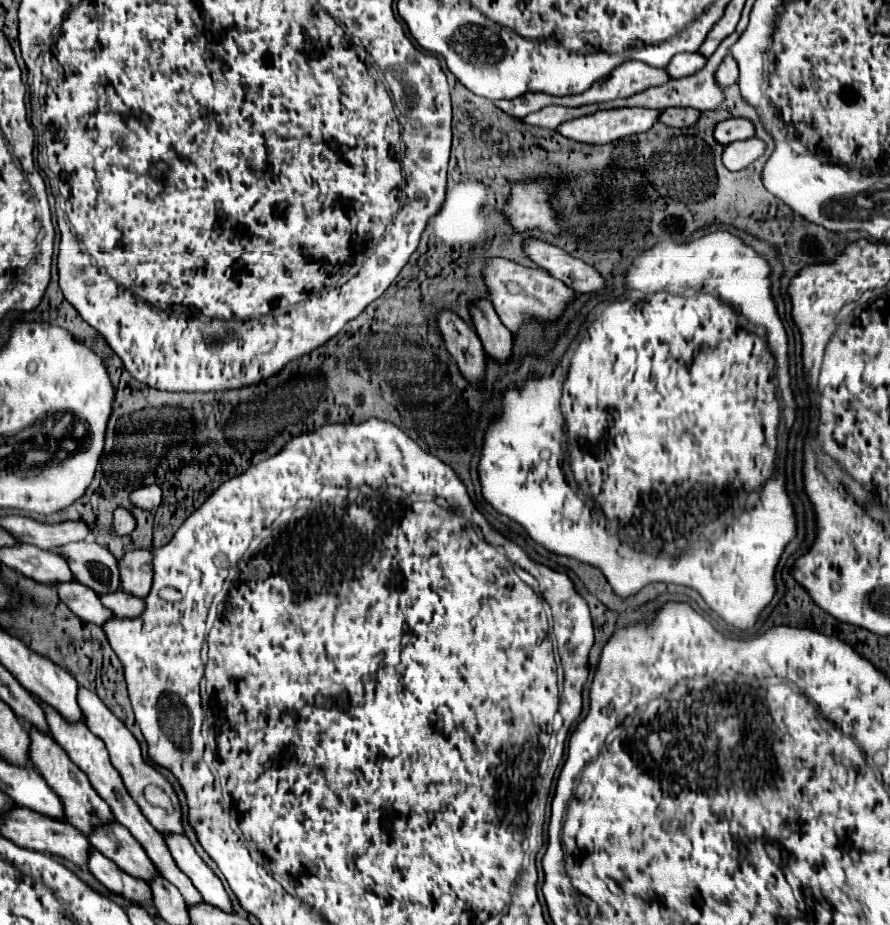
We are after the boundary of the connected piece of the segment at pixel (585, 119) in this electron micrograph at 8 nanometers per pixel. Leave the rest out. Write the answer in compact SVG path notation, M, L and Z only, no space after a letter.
M614 108L598 110L596 114L582 116L560 124L556 130L564 138L584 144L608 144L632 134L640 134L652 128L658 120L658 110L648 108Z

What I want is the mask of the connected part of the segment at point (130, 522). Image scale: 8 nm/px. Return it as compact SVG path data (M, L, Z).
M118 508L114 512L114 522L112 522L112 532L110 534L112 536L126 536L134 530L134 526L136 526L136 522L134 522L132 514L124 508Z

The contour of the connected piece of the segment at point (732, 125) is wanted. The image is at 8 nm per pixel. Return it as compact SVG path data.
M728 118L714 126L714 140L722 146L754 136L754 124L746 118Z

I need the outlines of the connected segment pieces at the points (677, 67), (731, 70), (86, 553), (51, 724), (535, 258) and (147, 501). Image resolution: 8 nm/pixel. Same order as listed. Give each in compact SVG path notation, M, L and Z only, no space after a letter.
M678 54L674 56L674 60L670 60L670 64L664 68L668 72L670 78L682 78L682 76L690 76L694 72L698 72L704 66L706 58L700 54Z
M730 54L720 62L714 78L716 78L716 84L720 88L728 88L728 86L732 86L738 80L738 64L736 64L736 60Z
M94 538L60 546L56 548L56 554L64 556L74 580L86 584L96 594L120 590L116 558L106 548L102 548Z
M38 700L38 704L40 704L42 710L44 710L44 716L46 716L48 728L50 728L50 732L52 732L52 738L58 742L58 746L64 748L64 752L70 756L70 760L88 776L90 784L96 788L96 794L110 806L110 810L112 810L116 822L120 822L122 826L126 826L126 828L130 830L130 834L142 844L142 848L146 850L148 858L154 862L156 870L158 870L168 882L172 882L172 884L180 890L180 894L186 898L188 904L198 904L198 902L202 902L202 896L200 896L198 890L190 884L190 878L184 876L184 872L180 872L180 868L174 864L174 858L170 856L170 852L168 852L168 848L166 848L166 844L164 844L164 840L162 840L162 836L160 836L160 832L152 828L152 824L142 816L138 804L134 804L134 800L130 800L130 794L126 792L118 770L110 764L110 758L108 758L108 752L106 752L106 746L102 744L102 740L94 738L94 736L88 732L88 728L86 728L84 722L78 722L78 720L76 720L76 722L68 722L68 720L64 720L58 712L54 712L54 708L46 706L46 702Z
M532 236L524 240L522 248L524 248L524 254L536 266L548 270L554 278L562 280L566 286L570 286L576 292L596 292L604 286L604 280L592 266L570 256L562 248L556 248Z
M142 486L130 494L130 504L140 510L156 510L160 506L162 490L158 486Z

